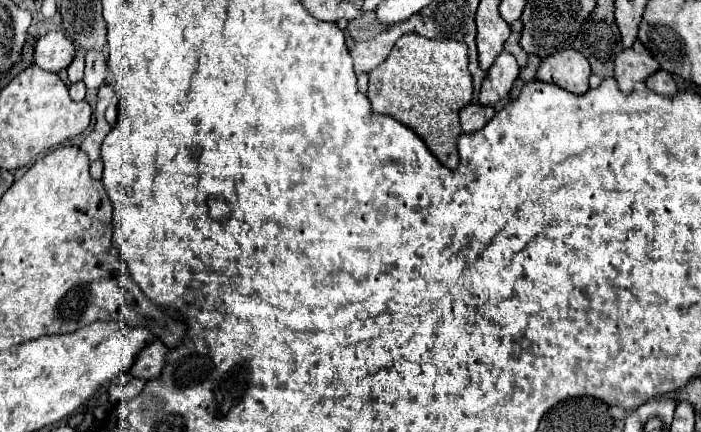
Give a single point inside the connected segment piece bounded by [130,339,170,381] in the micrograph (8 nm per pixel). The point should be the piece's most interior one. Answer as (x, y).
(149, 366)

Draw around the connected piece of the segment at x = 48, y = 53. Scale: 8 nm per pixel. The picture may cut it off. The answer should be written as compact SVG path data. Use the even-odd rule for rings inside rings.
M50 31L38 39L34 49L34 63L46 71L66 69L74 59L74 43L60 31Z

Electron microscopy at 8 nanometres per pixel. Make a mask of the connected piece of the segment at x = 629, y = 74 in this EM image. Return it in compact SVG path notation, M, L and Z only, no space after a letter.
M636 41L630 49L620 51L614 59L614 67L614 79L618 81L622 93L630 93L630 89L634 89L634 83L646 81L650 75L660 71L658 61L654 61L654 57L646 51L640 41Z

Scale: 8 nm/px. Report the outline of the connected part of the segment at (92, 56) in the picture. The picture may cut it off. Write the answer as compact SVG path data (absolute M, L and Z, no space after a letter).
M88 49L86 51L86 71L84 71L84 83L88 89L98 89L106 81L106 59L102 51Z

